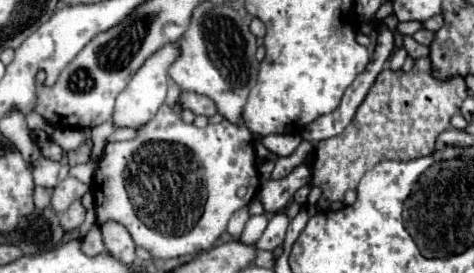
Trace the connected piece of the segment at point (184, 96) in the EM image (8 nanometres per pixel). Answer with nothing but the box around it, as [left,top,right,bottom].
[180,91,216,117]

